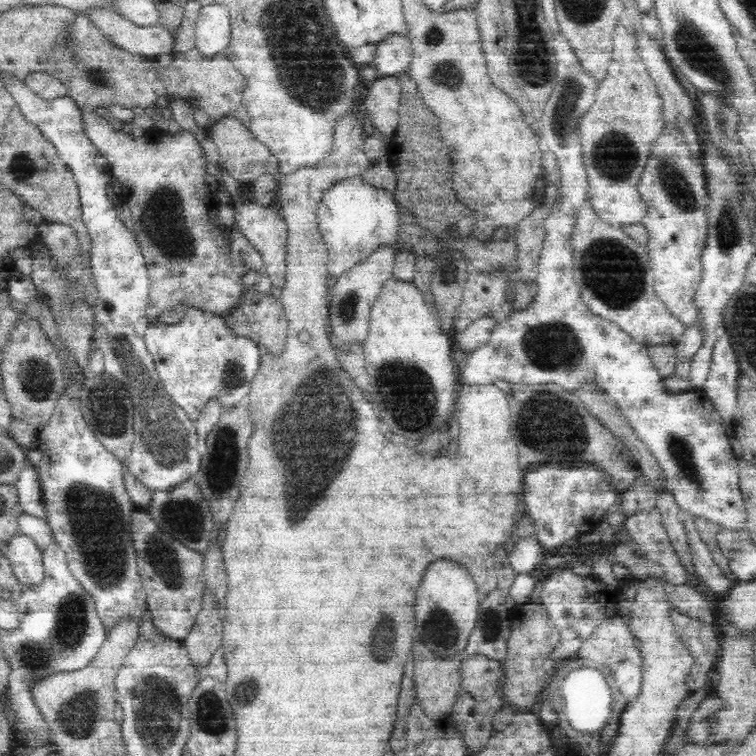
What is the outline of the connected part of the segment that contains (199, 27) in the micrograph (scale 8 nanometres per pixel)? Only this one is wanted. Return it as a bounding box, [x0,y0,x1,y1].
[196,4,231,56]

